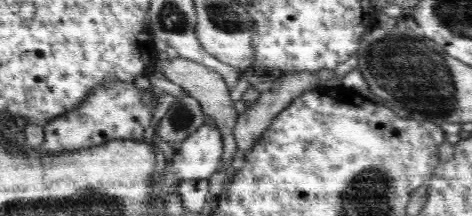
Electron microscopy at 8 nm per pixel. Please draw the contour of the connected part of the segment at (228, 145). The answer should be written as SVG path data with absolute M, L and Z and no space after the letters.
M152 52L151 61L151 69L162 72L162 74L172 81L172 83L176 83L176 85L180 85L180 87L188 91L189 95L199 101L204 115L206 115L206 117L211 117L215 121L216 127L219 129L223 141L221 163L223 164L223 167L229 167L238 150L232 131L239 114L234 109L234 102L230 98L231 88L224 81L224 78L222 78L220 74L216 73L216 71L205 67L203 64L190 61L181 56L176 57L175 59L168 59L168 61L160 61L160 59L158 59L158 57Z

